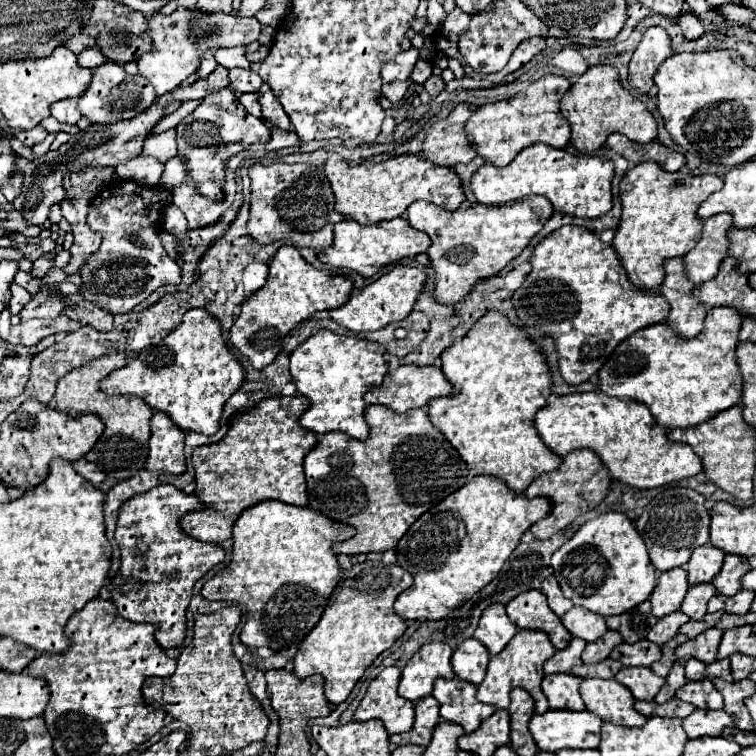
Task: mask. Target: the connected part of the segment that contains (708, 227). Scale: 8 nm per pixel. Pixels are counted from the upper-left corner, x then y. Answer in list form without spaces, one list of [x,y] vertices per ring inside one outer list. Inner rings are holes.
[[[719,213],[711,219],[707,219],[703,223],[703,237],[699,239],[699,243],[683,257],[683,263],[685,263],[685,269],[687,269],[687,277],[693,281],[693,283],[705,283],[709,281],[711,277],[717,275],[719,271],[719,265],[721,261],[727,257],[727,249],[729,249],[729,239],[727,239],[727,233],[731,231],[733,227],[733,221],[731,221],[731,215],[729,213]]]

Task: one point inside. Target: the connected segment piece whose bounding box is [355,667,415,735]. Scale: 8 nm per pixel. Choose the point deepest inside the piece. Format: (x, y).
(381, 701)

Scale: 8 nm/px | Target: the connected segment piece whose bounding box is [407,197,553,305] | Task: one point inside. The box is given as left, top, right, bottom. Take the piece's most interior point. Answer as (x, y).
(474, 242)

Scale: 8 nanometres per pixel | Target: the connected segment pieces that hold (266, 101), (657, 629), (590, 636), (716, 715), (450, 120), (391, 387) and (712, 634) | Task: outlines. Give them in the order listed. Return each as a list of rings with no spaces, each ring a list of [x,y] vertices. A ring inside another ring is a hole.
[[[263,83],[259,87],[257,97],[259,97],[259,105],[261,105],[261,111],[263,111],[265,119],[269,119],[275,127],[281,127],[281,129],[289,129],[291,127],[291,121],[289,121],[287,113],[279,105],[279,101],[275,99],[275,95],[273,95],[273,91],[271,91],[271,87],[267,83]]]
[[[675,611],[675,613],[667,615],[667,617],[661,617],[657,621],[657,625],[651,629],[651,633],[647,635],[647,639],[653,641],[653,643],[657,643],[657,645],[663,645],[669,639],[673,639],[677,635],[679,627],[683,623],[687,623],[687,621],[689,621],[689,617],[685,613],[681,613],[681,611]]]
[[[573,607],[571,611],[567,611],[563,617],[561,617],[565,629],[573,635],[573,637],[579,637],[587,643],[593,643],[597,641],[599,637],[603,637],[603,633],[607,633],[607,625],[605,625],[605,617],[599,615],[599,613],[593,613],[593,611],[587,611],[587,609],[579,609],[579,607]]]
[[[695,709],[689,717],[683,719],[683,729],[689,739],[695,737],[719,737],[725,727],[735,727],[733,719],[721,709],[721,711],[701,711]]]
[[[459,103],[447,119],[433,123],[423,141],[423,157],[431,163],[447,167],[469,163],[475,157],[475,151],[465,135],[463,125],[471,117],[471,113],[473,111],[469,103]]]
[[[401,365],[399,369],[387,373],[387,377],[385,377],[385,381],[379,389],[367,393],[367,405],[383,403],[383,405],[391,407],[395,413],[407,413],[409,409],[425,407],[431,399],[445,397],[449,393],[451,393],[451,383],[447,381],[447,377],[443,375],[443,371],[439,367],[433,367],[433,365],[427,365],[427,367]]]
[[[711,627],[705,633],[701,633],[699,637],[689,639],[683,645],[679,645],[675,655],[679,659],[681,657],[695,657],[703,663],[713,663],[717,659],[717,649],[719,649],[721,637],[723,637],[723,631],[719,631],[717,627]]]

